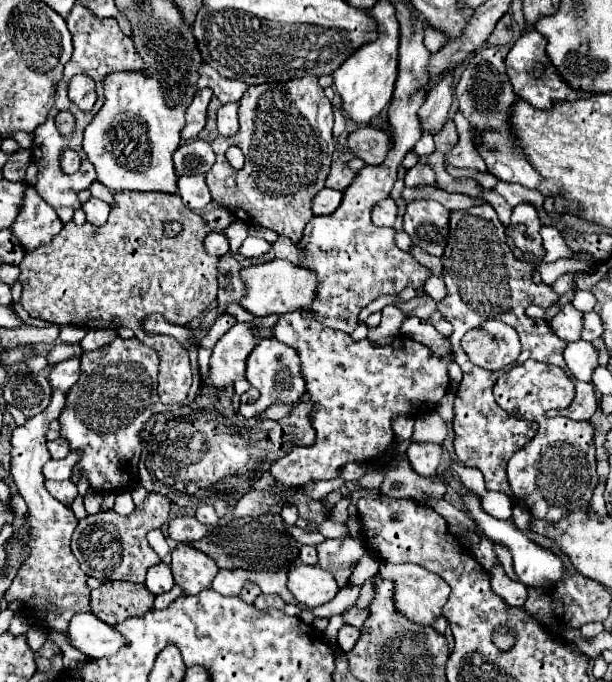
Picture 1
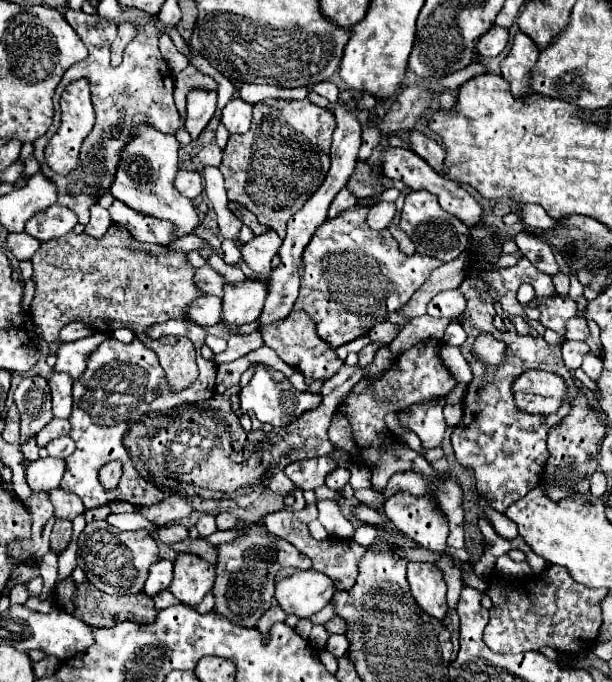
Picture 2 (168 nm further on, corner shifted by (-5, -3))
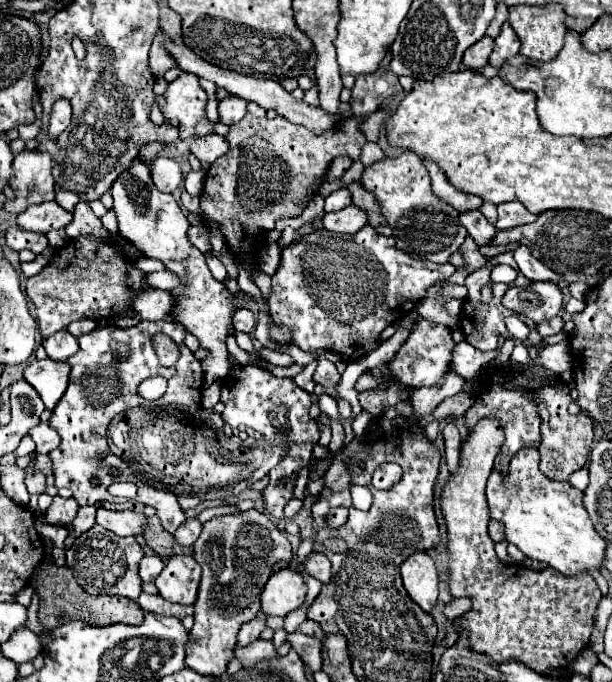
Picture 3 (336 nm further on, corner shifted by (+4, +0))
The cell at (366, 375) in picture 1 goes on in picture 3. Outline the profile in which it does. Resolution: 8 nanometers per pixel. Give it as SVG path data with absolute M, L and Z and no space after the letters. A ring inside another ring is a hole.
M419 320L415 324L415 330L411 332L411 336L405 340L405 344L399 348L399 352L391 360L391 364L389 364L391 376L393 376L393 380L397 380L401 386L407 386L407 388L435 386L449 370L453 348L455 348L455 342L451 338L451 328L429 322L429 320Z

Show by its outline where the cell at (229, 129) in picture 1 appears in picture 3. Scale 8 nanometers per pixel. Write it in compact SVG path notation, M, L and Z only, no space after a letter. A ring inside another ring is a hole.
M229 96L219 102L219 116L221 116L221 122L227 126L237 124L245 114L247 114L247 102L243 98Z

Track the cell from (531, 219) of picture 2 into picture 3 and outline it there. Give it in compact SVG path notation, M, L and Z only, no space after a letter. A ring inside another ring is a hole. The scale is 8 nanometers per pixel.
M509 202L509 204L499 204L499 220L497 220L497 230L507 230L511 226L519 226L519 224L529 224L533 222L533 214L517 202Z

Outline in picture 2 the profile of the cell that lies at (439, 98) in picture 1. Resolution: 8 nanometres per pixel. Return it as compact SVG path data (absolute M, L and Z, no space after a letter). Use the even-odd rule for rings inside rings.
M414 129L408 139L410 139L414 151L416 151L422 159L426 159L430 167L434 167L436 171L440 171L442 161L444 161L444 157L446 157L442 145L440 145L434 137L430 137L430 135L426 135L426 133L418 131L418 129Z

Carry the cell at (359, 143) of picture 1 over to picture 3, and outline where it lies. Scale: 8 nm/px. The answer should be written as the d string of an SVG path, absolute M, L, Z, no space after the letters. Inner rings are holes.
M471 210L467 214L461 214L461 224L467 228L469 236L479 244L485 246L495 238L495 226L487 222L487 218L479 210Z

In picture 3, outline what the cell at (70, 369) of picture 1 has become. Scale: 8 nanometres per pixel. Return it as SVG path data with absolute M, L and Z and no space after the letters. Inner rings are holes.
M67 330L57 332L55 336L49 336L43 340L43 346L47 350L47 356L59 362L65 362L69 356L73 356L79 350L79 342L73 334L69 334Z

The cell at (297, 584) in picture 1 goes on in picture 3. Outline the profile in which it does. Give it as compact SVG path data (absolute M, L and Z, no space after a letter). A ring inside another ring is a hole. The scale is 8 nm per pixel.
M283 568L271 574L261 594L261 612L267 616L287 616L303 606L307 586L297 570Z

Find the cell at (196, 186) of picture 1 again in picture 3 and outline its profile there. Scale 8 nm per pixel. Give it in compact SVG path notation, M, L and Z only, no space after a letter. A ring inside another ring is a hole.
M157 156L151 162L151 180L161 192L177 192L183 184L181 166L169 158Z

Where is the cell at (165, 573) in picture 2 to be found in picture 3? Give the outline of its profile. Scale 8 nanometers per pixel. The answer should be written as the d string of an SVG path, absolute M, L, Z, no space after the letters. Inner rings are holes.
M153 554L153 556L145 556L145 558L141 560L141 566L139 566L141 580L143 580L143 582L151 582L151 580L155 580L155 578L161 574L163 568L165 568L165 560L163 560L161 556L157 556L157 554Z

